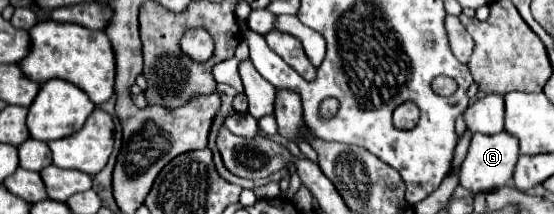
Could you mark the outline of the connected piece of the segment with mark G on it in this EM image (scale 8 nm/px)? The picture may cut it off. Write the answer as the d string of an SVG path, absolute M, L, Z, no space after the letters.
M507 131L497 135L483 135L475 133L471 139L469 153L461 165L461 185L471 193L487 193L499 189L501 185L509 185L513 181L513 169L519 159L519 141Z

